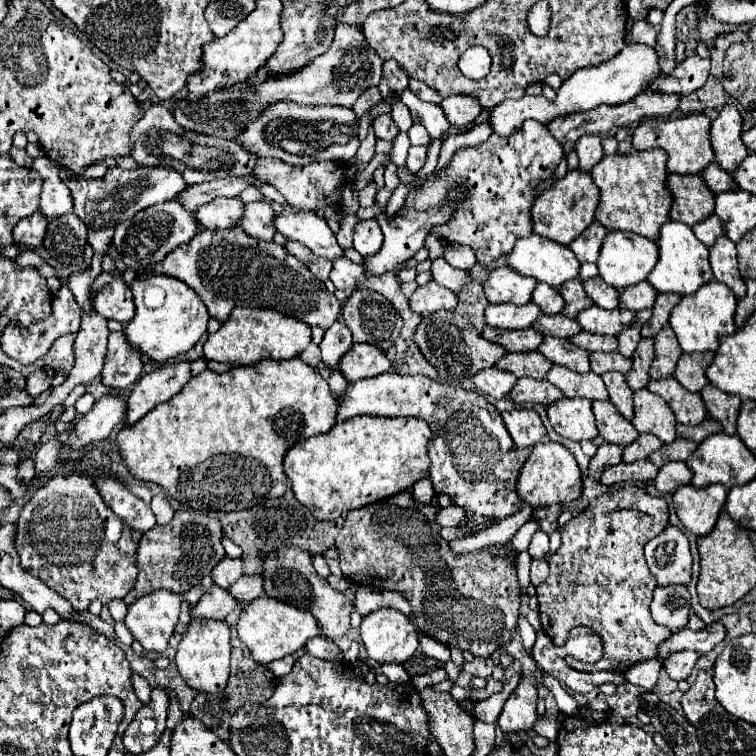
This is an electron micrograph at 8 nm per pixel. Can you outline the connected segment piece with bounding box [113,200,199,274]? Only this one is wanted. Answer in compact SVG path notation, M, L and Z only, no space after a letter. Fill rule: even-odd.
M169 200L169 202L157 204L157 206L149 206L149 210L141 210L131 220L121 222L115 228L113 246L117 248L125 268L131 268L139 274L141 270L161 262L177 246L189 242L193 238L193 234L197 234L197 230L199 230L199 226L197 226L197 220L193 218L193 212L187 212L179 202Z

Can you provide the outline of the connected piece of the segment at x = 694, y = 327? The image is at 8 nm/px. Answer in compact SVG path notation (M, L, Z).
M709 280L707 284L703 284L697 290L697 294L683 296L669 316L669 326L673 328L681 350L683 352L707 352L707 350L715 352L719 348L719 336L735 332L735 324L733 324L735 306L737 306L735 294L717 280Z

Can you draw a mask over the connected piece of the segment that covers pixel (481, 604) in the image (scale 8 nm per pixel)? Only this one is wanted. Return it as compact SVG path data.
M387 500L369 504L367 508L351 510L335 540L335 546L339 548L339 566L343 576L357 584L401 592L413 606L413 622L417 630L447 646L459 646L461 650L471 650L479 658L489 658L491 652L509 642L511 632L517 626L521 586L517 582L515 564L507 558L493 558L485 550L455 554L437 534L437 512L439 508L435 506L411 504L409 508L401 508Z

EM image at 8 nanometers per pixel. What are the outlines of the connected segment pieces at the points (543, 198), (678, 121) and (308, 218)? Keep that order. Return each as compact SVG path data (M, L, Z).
M569 170L565 178L555 180L551 188L541 192L533 206L531 206L531 220L533 220L533 232L539 236L545 236L557 244L569 244L573 238L577 238L595 216L595 208L599 204L599 190L593 184L593 178L589 172L583 170Z
M689 114L685 118L675 118L675 120L647 118L635 128L635 132L631 136L631 142L633 142L633 148L639 150L639 152L649 150L649 148L663 148L669 156L669 160L667 160L669 172L699 174L713 160L709 126L711 126L711 120L703 114Z
M285 208L281 214L275 214L273 226L287 240L303 242L317 256L327 260L343 256L343 250L339 248L327 222L313 212L291 212Z

